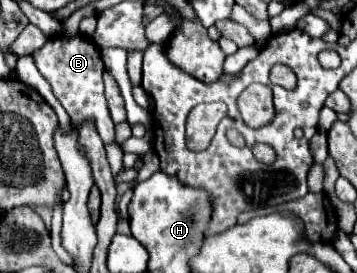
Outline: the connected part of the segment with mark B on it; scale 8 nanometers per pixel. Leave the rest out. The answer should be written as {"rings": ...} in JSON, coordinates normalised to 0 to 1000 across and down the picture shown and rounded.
{"rings":[[[218,128],[213,143],[134,143],[134,158],[95,194],[101,245],[112,267],[140,297],[151,348],[174,377],[174,392],[190,407],[196,436],[224,458],[235,436],[269,436],[275,487],[291,524],[319,516],[319,443],[308,436],[297,363],[291,363],[291,231],[280,216],[280,179],[235,128]]]}

